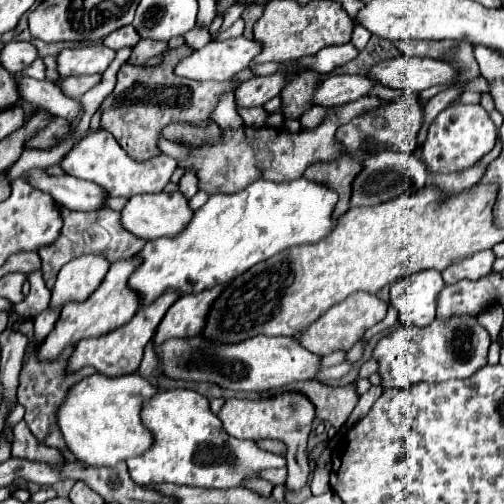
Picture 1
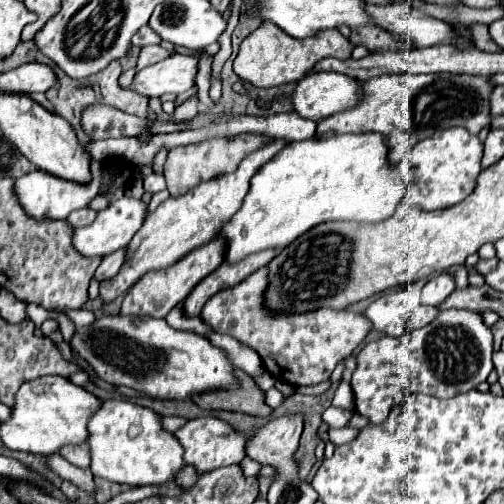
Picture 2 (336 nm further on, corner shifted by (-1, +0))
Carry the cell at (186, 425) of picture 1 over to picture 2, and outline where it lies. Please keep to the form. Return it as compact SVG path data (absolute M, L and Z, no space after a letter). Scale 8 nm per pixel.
M104 400L102 408L90 418L90 450L92 474L128 486L162 486L174 482L176 474L184 470L184 448L174 432L164 430L162 416L152 408L132 404L126 400Z

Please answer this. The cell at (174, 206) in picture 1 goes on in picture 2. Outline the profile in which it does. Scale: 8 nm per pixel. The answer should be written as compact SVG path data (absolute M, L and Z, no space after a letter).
M122 196L120 200L112 202L108 208L100 210L92 224L76 230L74 248L78 248L80 254L86 254L86 256L108 256L108 254L124 248L132 240L132 236L144 224L146 216L148 216L148 204L144 200Z

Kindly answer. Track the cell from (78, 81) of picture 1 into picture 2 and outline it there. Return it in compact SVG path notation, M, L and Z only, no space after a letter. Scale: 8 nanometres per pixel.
M144 46L144 48L140 50L138 62L136 62L136 72L140 72L142 68L146 68L146 66L150 66L150 64L160 62L160 60L166 58L166 56L170 56L170 52L164 50L162 46Z

